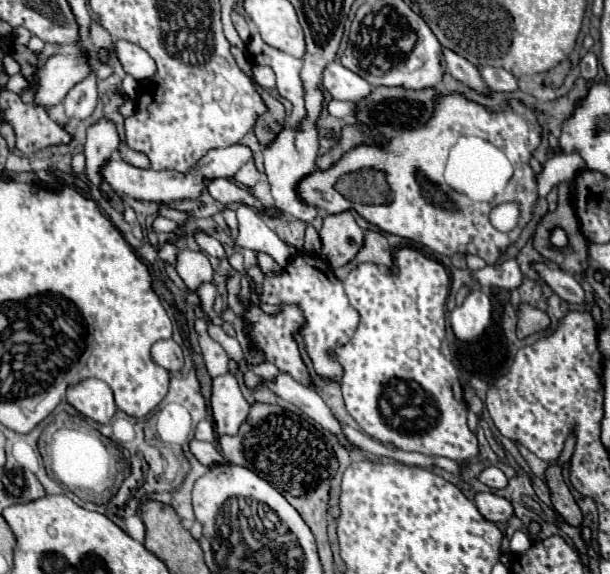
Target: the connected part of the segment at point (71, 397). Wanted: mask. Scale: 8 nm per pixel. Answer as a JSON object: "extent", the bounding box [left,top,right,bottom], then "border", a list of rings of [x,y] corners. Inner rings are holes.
{"extent":[65,377,117,425],"border":[[[93,377],[69,387],[69,391],[65,393],[65,401],[85,417],[99,421],[101,425],[107,425],[117,411],[109,385]]]}

